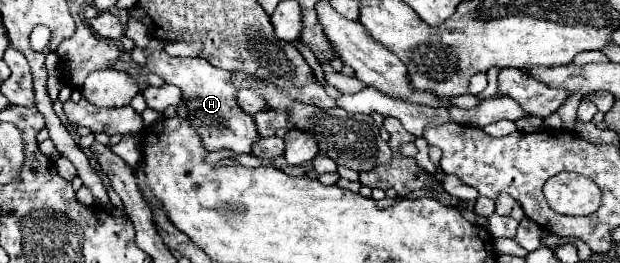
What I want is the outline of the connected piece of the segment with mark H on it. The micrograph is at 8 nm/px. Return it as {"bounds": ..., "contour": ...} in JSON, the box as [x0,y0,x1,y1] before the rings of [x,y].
{"bounds":[146,39,258,153],"contour":[[[150,39],[146,51],[146,67],[160,75],[166,83],[182,89],[182,97],[188,99],[188,117],[194,121],[194,129],[202,135],[202,143],[208,151],[230,149],[234,153],[252,153],[252,143],[258,139],[254,129],[254,121],[248,113],[242,113],[238,105],[234,105],[236,89],[230,85],[230,73],[216,69],[202,57],[170,57],[164,51],[164,41]]]}

